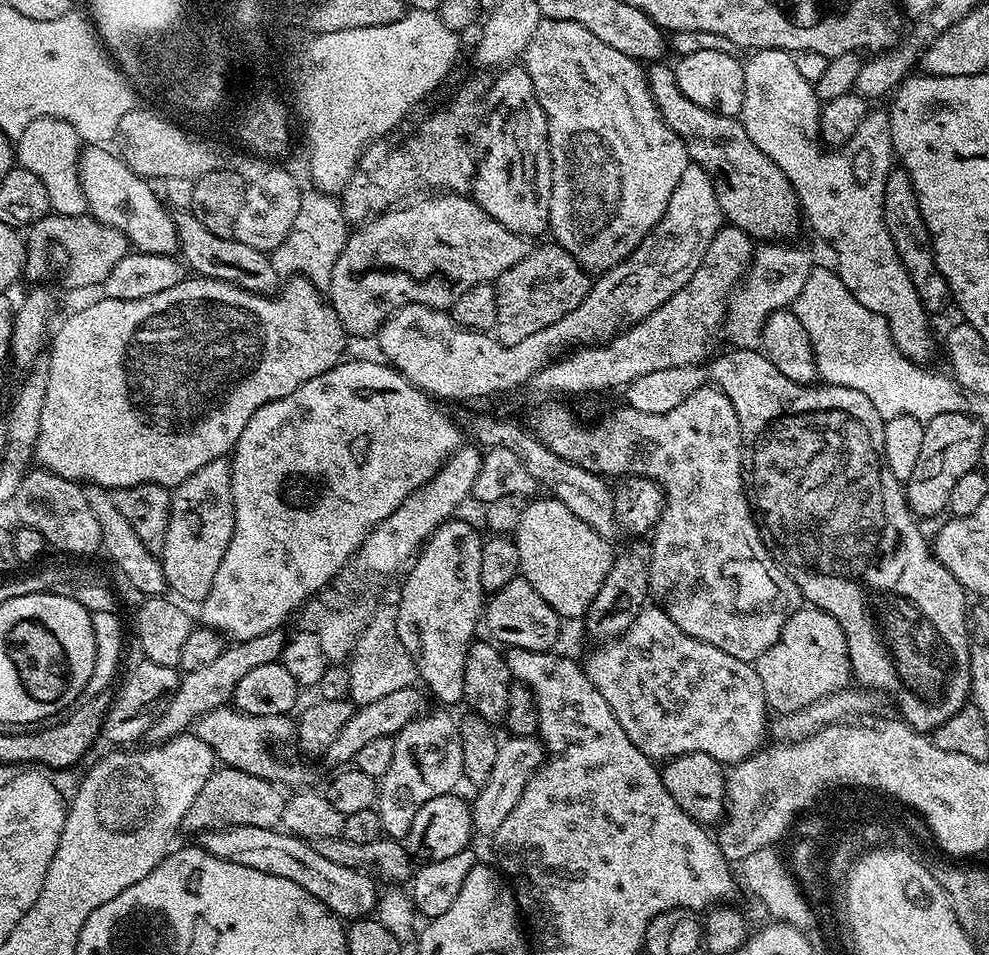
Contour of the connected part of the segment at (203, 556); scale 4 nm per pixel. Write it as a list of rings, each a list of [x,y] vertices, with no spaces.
[[[227,459],[206,462],[202,470],[194,470],[186,482],[177,484],[172,492],[170,522],[164,549],[159,552],[166,582],[181,601],[199,602],[210,594],[214,574],[222,566],[226,546],[234,534],[234,498],[232,497],[232,466]]]

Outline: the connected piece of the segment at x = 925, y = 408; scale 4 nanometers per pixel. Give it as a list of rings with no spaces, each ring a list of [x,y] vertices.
[[[813,267],[806,286],[802,286],[802,294],[798,294],[794,311],[812,343],[819,379],[866,394],[882,419],[904,415],[928,423],[940,414],[967,409],[967,397],[955,381],[947,373],[940,374],[907,359],[898,350],[886,318],[866,310],[831,267]]]

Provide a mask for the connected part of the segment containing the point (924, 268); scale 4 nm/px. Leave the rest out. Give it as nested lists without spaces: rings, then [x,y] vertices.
[[[893,167],[891,174],[886,178],[884,221],[886,230],[890,230],[894,250],[898,250],[898,258],[902,258],[902,266],[906,266],[906,274],[910,274],[910,278],[914,282],[914,290],[918,290],[918,298],[922,298],[925,312],[935,314],[935,312],[942,311],[944,307],[949,307],[948,283],[946,278],[942,278],[936,265],[932,239],[926,230],[922,210],[918,206],[918,194],[914,190],[914,182],[910,182],[910,174],[905,168]]]

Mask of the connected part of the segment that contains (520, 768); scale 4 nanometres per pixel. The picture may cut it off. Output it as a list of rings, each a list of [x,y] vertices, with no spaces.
[[[512,736],[508,741],[501,743],[497,750],[497,758],[494,768],[490,770],[489,778],[484,784],[479,785],[476,797],[471,797],[470,807],[472,810],[472,827],[477,833],[480,832],[485,838],[491,837],[502,826],[506,814],[514,810],[518,798],[522,798],[522,790],[530,782],[530,778],[536,769],[544,763],[546,753],[539,739],[530,736]]]

